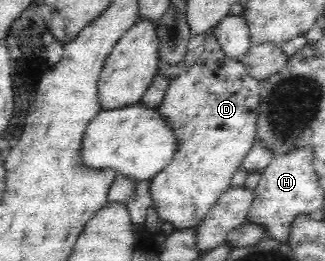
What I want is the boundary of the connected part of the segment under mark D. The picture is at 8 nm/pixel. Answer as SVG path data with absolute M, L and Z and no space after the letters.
M214 34L207 36L202 56L199 62L172 79L163 102L158 106L158 112L166 118L178 138L178 149L171 164L151 179L151 196L159 218L171 222L177 230L195 227L204 219L219 197L231 187L233 175L256 142L261 81L247 72L240 58L227 56Z

